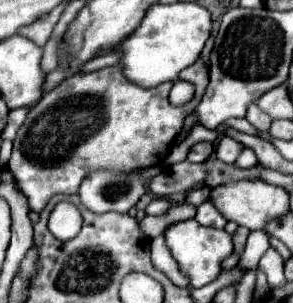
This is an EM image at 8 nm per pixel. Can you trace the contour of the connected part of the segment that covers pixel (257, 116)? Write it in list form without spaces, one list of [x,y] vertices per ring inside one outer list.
[[[250,104],[246,118],[248,118],[248,122],[254,124],[258,130],[262,130],[262,132],[268,132],[268,130],[270,130],[272,120],[270,120],[270,116],[266,116],[266,112],[262,112],[262,110],[258,108],[258,104]]]

